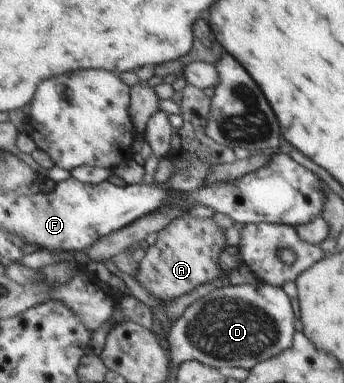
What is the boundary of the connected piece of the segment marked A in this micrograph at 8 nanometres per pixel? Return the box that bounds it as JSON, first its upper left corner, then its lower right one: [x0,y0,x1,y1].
[133,211,228,304]

